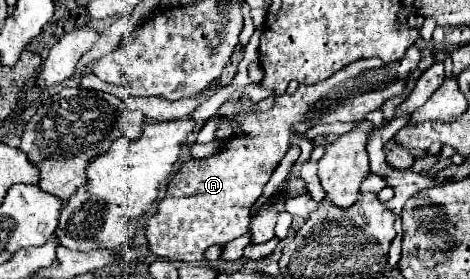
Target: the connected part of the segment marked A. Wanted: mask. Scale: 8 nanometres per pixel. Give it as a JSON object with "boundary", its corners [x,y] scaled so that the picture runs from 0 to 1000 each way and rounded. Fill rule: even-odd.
{"boundary":[[[872,165],[868,186],[860,194],[855,215],[817,229],[809,208],[774,208],[753,229],[740,229],[736,244],[711,258],[702,280],[681,287],[677,301],[660,308],[634,308],[634,323],[613,344],[587,351],[579,394],[570,401],[540,401],[528,409],[528,394],[506,394],[511,430],[506,444],[515,452],[519,473],[532,480],[532,495],[498,495],[494,509],[477,509],[468,545],[430,566],[430,573],[400,573],[383,588],[379,616],[357,659],[353,703],[336,731],[336,760],[319,781],[311,803],[311,853],[319,867],[319,889],[332,918],[353,918],[366,932],[387,932],[387,939],[421,939],[430,932],[430,910],[438,903],[443,882],[455,875],[481,875],[506,846],[515,846],[528,824],[532,803],[532,746],[557,695],[557,674],[574,645],[574,624],[591,595],[591,581],[604,566],[609,538],[617,530],[617,466],[630,466],[643,480],[651,459],[664,444],[694,444],[694,437],[762,437],[779,423],[783,401],[809,387],[821,358],[851,344],[864,308],[868,308],[868,272],[872,258],[894,229],[894,179],[885,165]]]}

